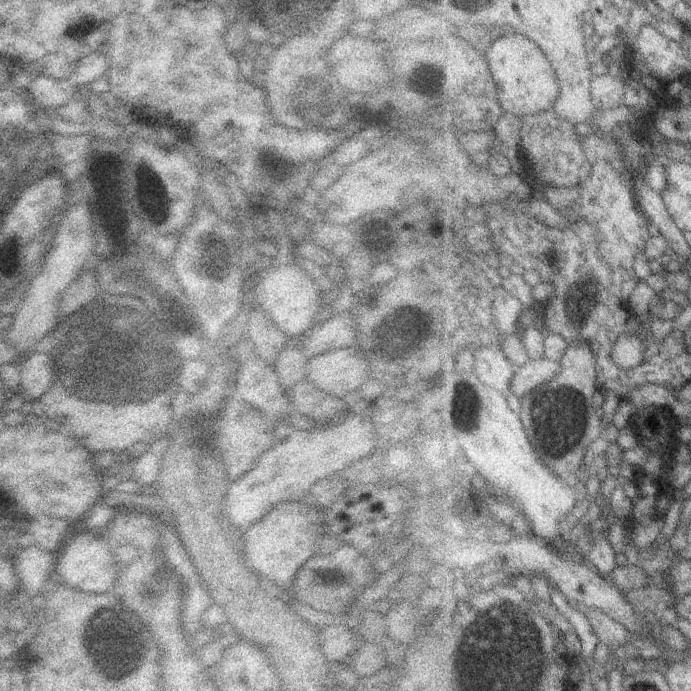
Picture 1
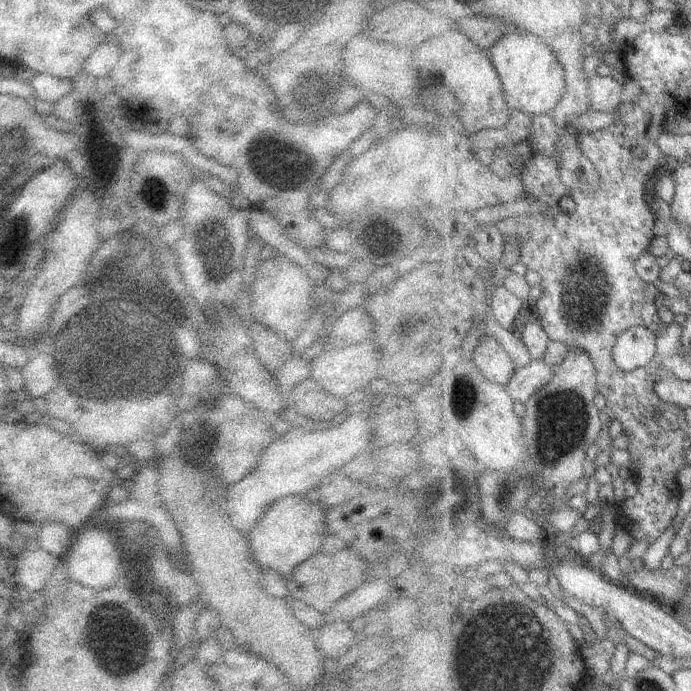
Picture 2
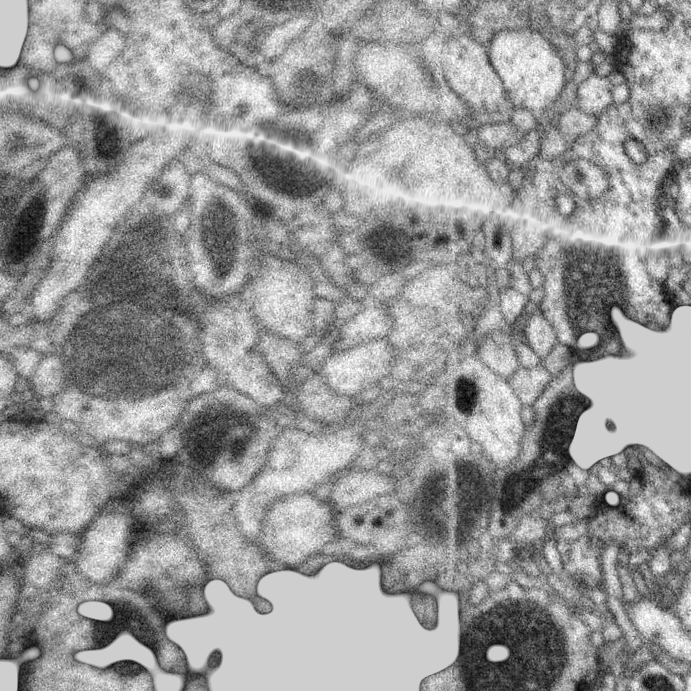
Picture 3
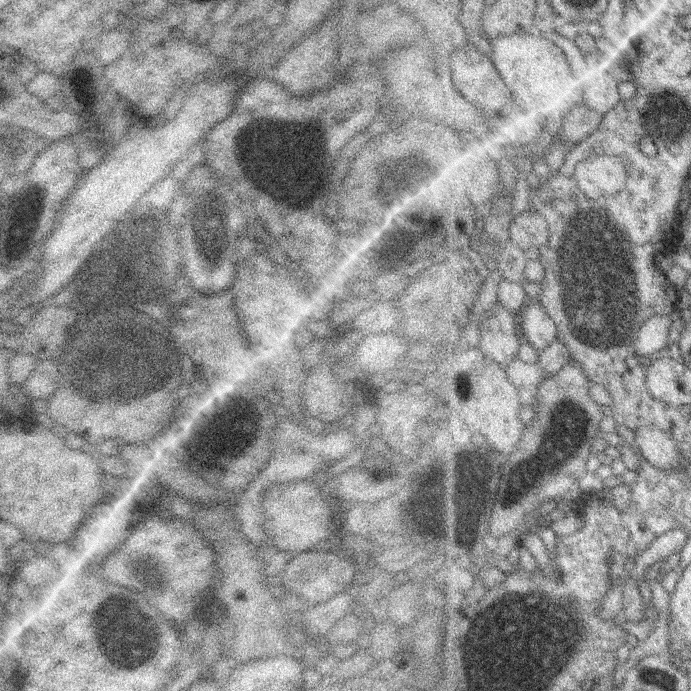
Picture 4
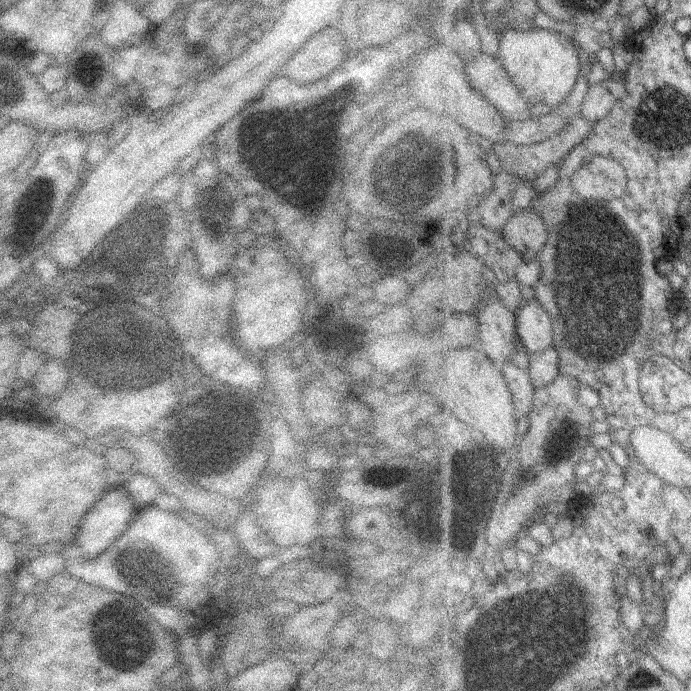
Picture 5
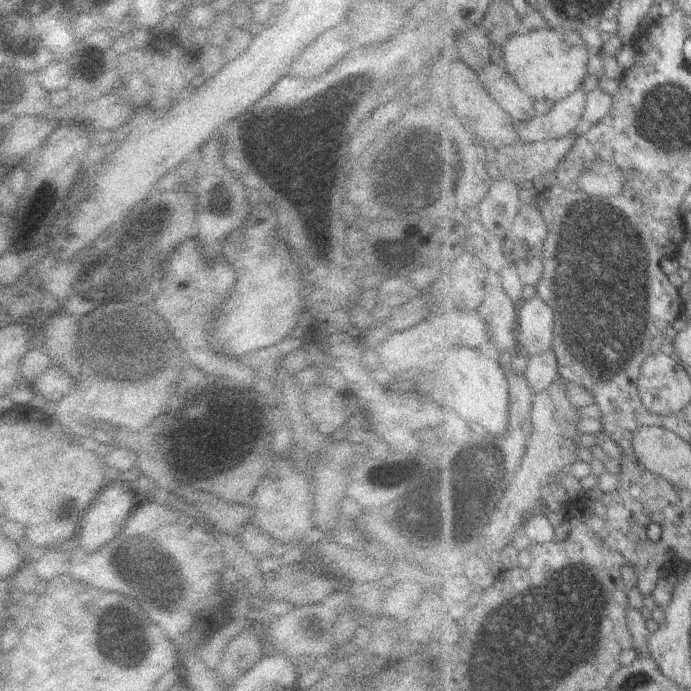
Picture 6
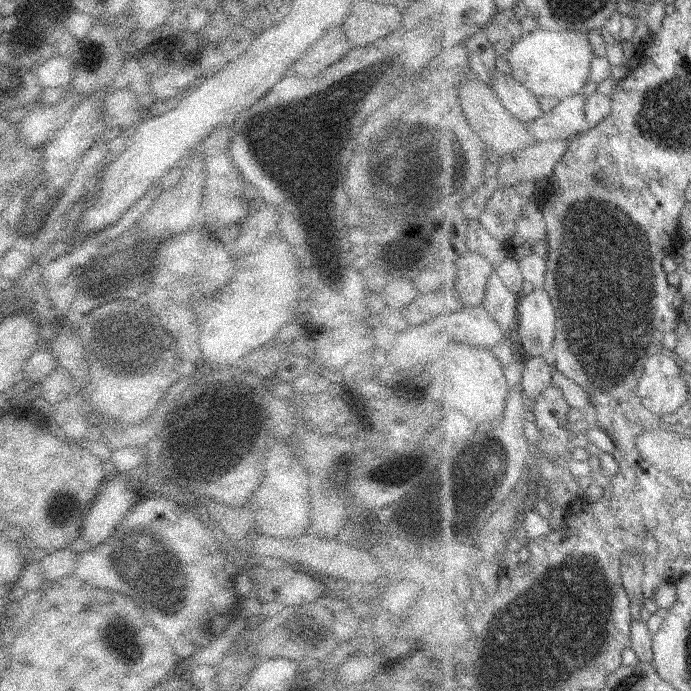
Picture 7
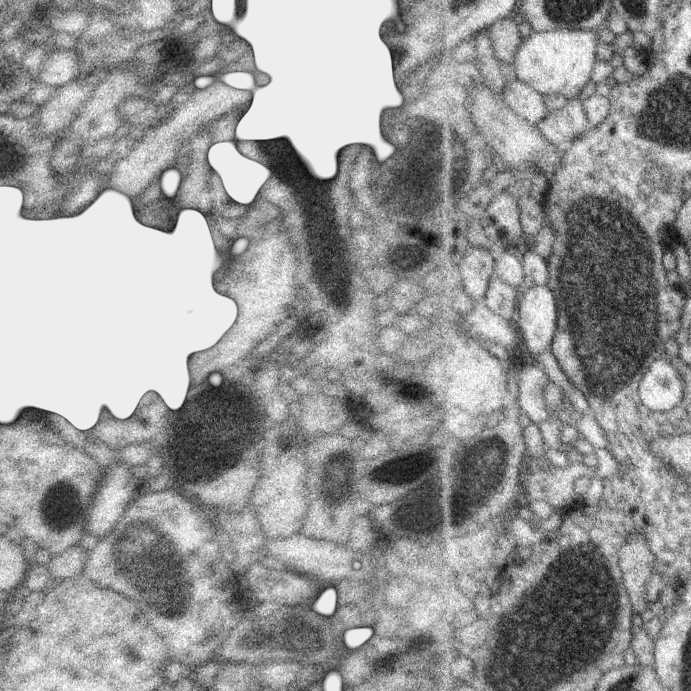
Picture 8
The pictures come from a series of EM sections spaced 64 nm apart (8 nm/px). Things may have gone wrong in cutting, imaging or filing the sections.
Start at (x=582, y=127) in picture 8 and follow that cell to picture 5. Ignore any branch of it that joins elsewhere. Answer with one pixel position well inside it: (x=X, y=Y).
(x=532, y=132)

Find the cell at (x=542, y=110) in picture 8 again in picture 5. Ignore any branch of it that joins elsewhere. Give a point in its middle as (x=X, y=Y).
(x=488, y=74)

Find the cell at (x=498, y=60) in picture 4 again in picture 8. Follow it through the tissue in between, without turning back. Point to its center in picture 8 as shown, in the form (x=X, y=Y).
(x=556, y=63)

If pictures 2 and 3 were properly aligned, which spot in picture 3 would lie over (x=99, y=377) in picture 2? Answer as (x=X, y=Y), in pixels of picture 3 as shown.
(x=104, y=378)

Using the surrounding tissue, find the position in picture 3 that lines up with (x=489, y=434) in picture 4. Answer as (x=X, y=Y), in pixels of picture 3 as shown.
(x=490, y=439)

